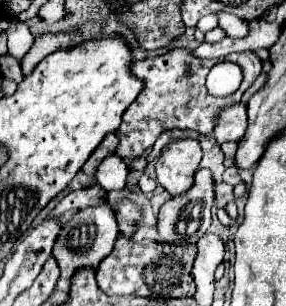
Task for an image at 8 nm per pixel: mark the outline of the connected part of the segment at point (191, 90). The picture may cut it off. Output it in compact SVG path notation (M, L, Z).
M171 50L163 56L155 58L145 58L139 60L131 66L131 74L135 74L139 80L143 80L143 90L135 98L135 102L125 110L123 122L117 128L119 144L117 144L117 156L121 158L137 158L141 156L147 148L155 144L161 132L171 130L171 128L181 128L181 130L195 130L199 134L211 132L211 110L223 110L223 106L231 106L239 100L239 96L255 82L255 78L261 74L261 60L253 52L241 52L235 56L235 62L243 70L243 82L239 90L227 98L215 98L207 94L205 86L205 76L211 70L211 66L217 60L199 60L187 50Z

